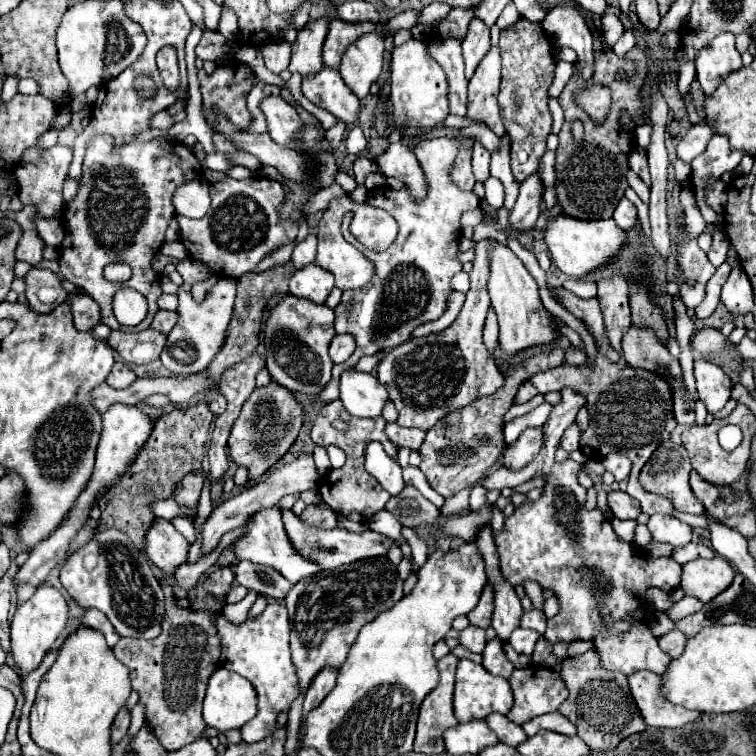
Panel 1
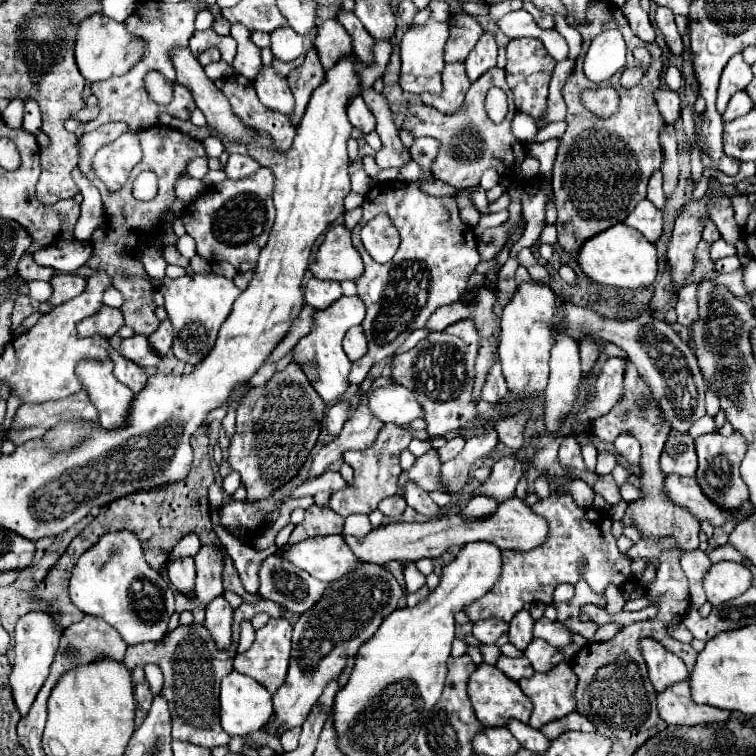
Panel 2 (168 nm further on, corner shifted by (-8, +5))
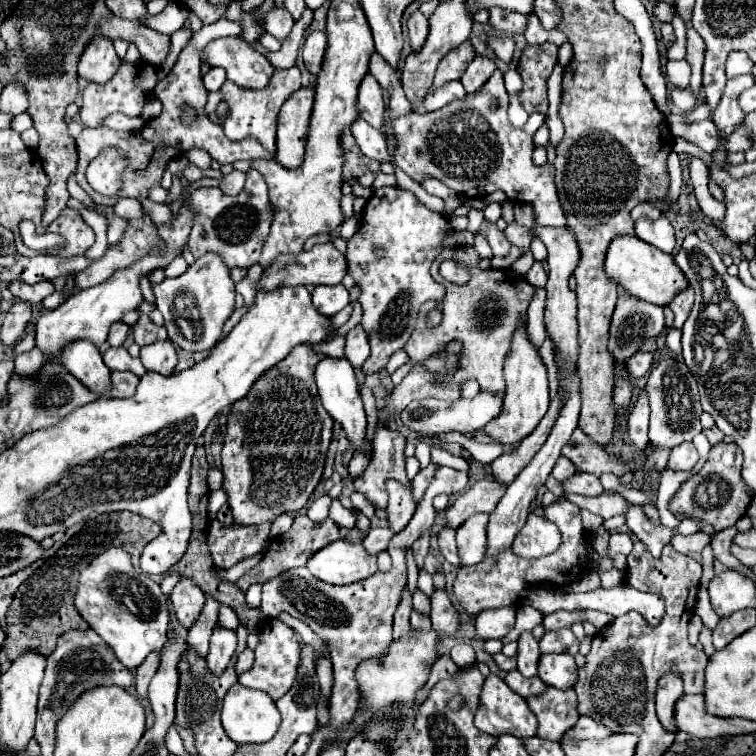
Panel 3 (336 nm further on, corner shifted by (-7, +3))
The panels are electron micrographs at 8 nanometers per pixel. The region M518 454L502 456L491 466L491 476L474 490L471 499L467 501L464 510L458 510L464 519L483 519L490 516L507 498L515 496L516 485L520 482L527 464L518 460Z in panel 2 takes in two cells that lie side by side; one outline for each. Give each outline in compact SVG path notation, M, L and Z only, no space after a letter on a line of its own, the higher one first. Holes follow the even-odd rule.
M518 454L502 456L491 466L491 476L474 490L473 495L492 496L498 503L503 503L507 498L515 496L516 485L520 482L527 464L518 460Z
M472 494L471 499L462 507L466 508L464 510L460 508L458 513L464 519L483 519L493 514L496 507L498 507L498 501L493 499L492 496Z

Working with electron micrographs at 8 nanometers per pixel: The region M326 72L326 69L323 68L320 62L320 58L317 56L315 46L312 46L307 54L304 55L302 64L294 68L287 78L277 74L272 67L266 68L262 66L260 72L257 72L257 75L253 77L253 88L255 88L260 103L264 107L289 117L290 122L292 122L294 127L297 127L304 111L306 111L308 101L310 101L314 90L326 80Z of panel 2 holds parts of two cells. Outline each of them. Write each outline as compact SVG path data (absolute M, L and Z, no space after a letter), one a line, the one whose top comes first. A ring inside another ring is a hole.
M312 46L304 55L302 64L288 74L289 87L295 100L294 112L289 119L294 127L299 124L314 90L326 80L326 72L317 56L315 46Z
M262 66L253 77L253 88L264 107L290 117L294 112L295 100L288 79L277 74L272 67Z

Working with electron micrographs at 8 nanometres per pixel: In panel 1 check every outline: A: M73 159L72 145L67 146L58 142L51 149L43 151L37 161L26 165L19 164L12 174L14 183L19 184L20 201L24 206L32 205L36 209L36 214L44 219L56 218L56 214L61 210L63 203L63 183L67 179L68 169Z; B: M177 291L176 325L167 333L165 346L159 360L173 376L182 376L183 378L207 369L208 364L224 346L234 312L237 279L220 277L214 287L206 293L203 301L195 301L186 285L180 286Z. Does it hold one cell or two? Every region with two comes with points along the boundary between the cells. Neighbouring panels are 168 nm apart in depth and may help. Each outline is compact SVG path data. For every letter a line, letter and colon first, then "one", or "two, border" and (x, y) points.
A: one
B: one

